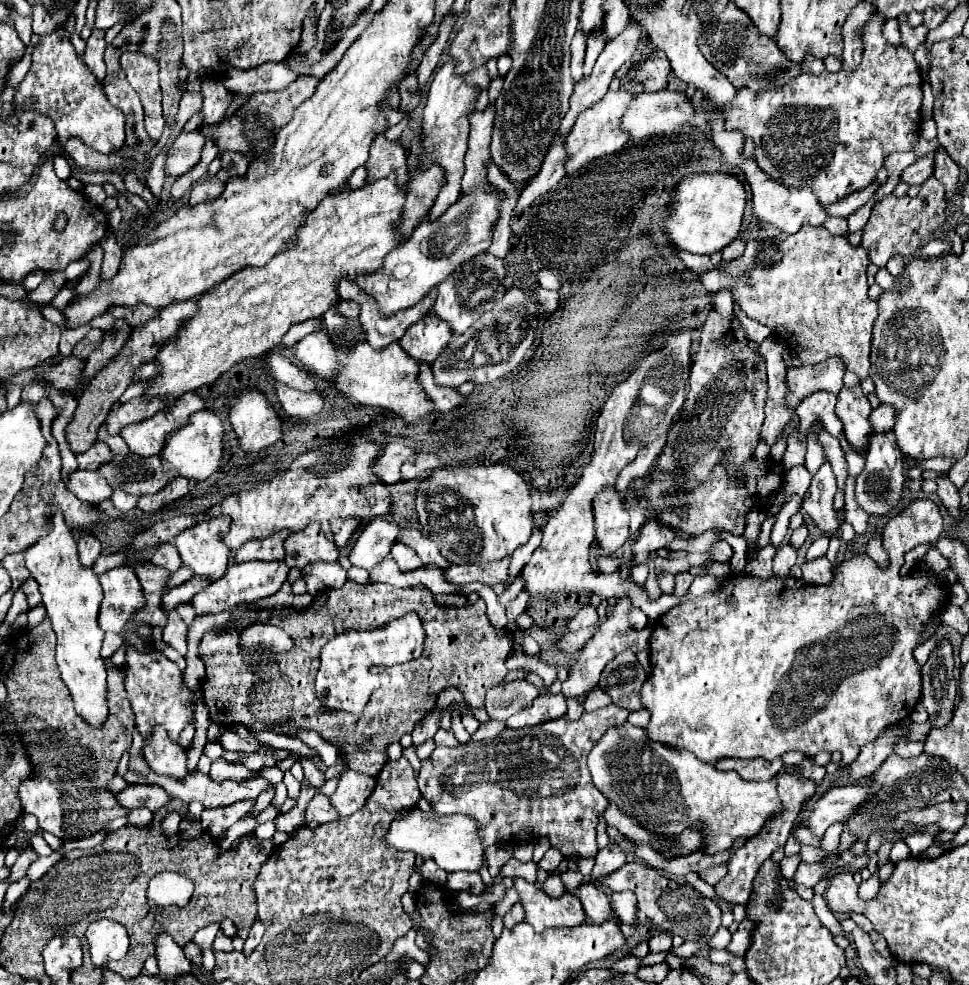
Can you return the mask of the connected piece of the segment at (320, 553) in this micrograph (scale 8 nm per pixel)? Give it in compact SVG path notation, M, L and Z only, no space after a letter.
M307 524L307 528L293 532L293 536L283 542L283 548L289 568L305 568L309 562L335 562L339 558L335 542L325 538L319 524Z

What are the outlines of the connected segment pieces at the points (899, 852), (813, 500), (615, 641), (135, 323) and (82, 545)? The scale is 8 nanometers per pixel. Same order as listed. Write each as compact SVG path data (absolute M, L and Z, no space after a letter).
M904 841L895 842L889 855L890 861L894 864L901 860L904 860L905 858L909 858L910 856L910 849Z
M825 460L815 472L807 494L803 496L803 510L811 516L811 520L827 534L837 532L837 516L833 510L833 496L837 492L837 480L831 470L829 460Z
M621 598L615 606L613 616L599 626L599 630L595 632L595 636L581 648L581 654L575 662L575 666L569 672L569 678L563 682L563 696L567 698L581 698L587 696L599 682L599 676L605 668L605 664L609 660L613 660L617 654L621 654L623 650L633 650L635 654L641 650L649 650L649 636L651 632L641 632L641 630L633 630L629 620L627 620L627 612L631 608L631 602L627 598Z
M139 304L139 306L133 306L133 308L127 308L127 306L111 306L109 312L111 312L115 318L125 320L131 328L139 328L139 326L143 326L149 318L157 316L157 310L155 310L155 308L147 308L145 304Z
M81 536L77 542L77 550L79 550L79 562L87 568L91 568L95 564L95 560L101 554L101 542L95 536Z

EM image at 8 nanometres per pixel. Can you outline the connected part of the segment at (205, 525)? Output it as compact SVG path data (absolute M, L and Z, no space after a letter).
M219 516L203 520L175 538L181 562L185 568L193 570L193 576L205 576L209 580L219 580L229 564L229 548L221 544L219 532L227 532L231 518Z

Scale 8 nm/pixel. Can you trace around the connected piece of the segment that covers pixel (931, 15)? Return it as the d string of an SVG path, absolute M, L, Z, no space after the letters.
M929 8L927 12L923 13L923 16L923 25L931 30L937 28L937 26L939 26L939 24L945 20L947 12L945 12L945 10L941 10L941 8Z

